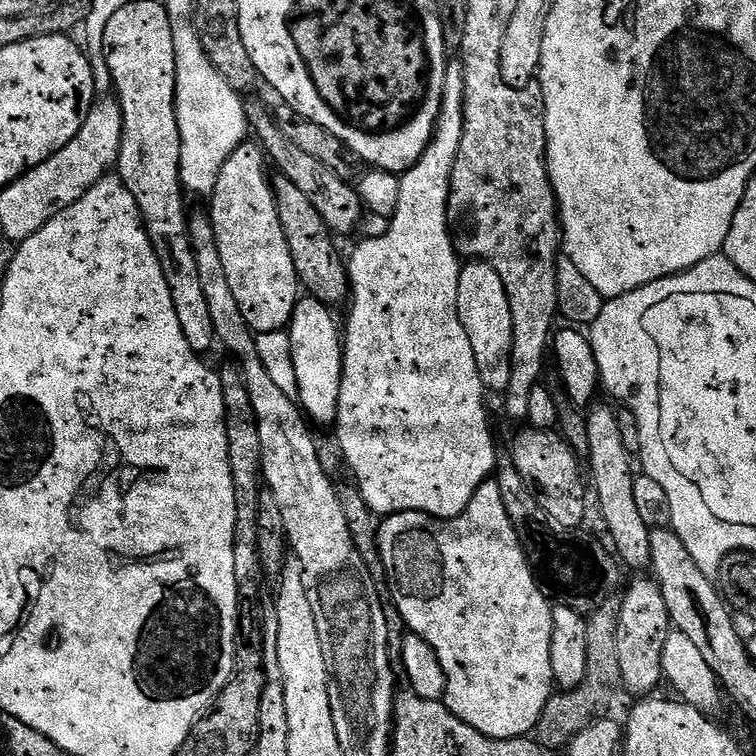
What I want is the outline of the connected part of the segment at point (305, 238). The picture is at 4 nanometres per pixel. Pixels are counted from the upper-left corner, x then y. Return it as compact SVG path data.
M277 175L271 181L272 193L276 195L278 218L282 222L282 230L286 234L286 242L290 246L290 258L294 258L294 270L300 279L303 291L309 296L329 306L337 306L349 299L350 285L348 282L348 266L345 257L340 257L336 249L334 233L328 224L318 214L314 202L290 182L288 176Z

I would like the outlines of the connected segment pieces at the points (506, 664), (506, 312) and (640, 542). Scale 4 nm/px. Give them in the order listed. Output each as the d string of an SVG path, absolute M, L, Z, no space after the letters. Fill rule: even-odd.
M495 479L485 480L484 485L474 494L468 509L452 520L438 520L425 512L396 512L392 516L383 517L378 528L378 548L388 571L386 586L392 591L392 601L394 606L398 606L398 614L402 614L405 629L411 635L430 642L434 654L438 654L438 662L442 662L442 670L448 679L443 704L459 720L474 726L474 730L478 730L483 736L489 736L495 740L519 740L527 737L542 718L542 710L546 702L554 695L554 681L550 666L553 605L544 589L540 587L535 572L532 571L528 554L524 551L521 533L514 530L510 522L510 514L506 514L506 506L502 506L502 490Z
M482 260L465 263L458 278L458 318L470 346L474 346L474 362L478 362L478 374L489 393L507 393L512 370L512 343L514 330L510 318L510 302L506 298L506 286L498 278L498 270Z
M611 403L599 404L589 407L586 412L586 459L592 466L592 484L596 487L597 498L600 499L600 512L604 515L604 524L608 527L609 534L612 535L611 543L614 545L615 555L625 565L628 563L632 568L647 569L652 563L650 529L646 522L642 522L637 504L634 503L634 456L626 450L626 446L622 446L622 429L618 427L617 409Z

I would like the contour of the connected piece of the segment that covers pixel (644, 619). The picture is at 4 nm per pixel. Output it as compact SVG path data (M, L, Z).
M655 579L636 580L628 589L625 587L624 601L618 611L618 662L622 665L621 685L635 698L648 698L659 684L665 683L662 664L663 647L672 628L662 590Z

